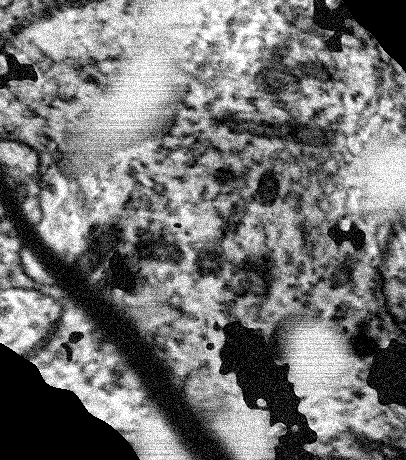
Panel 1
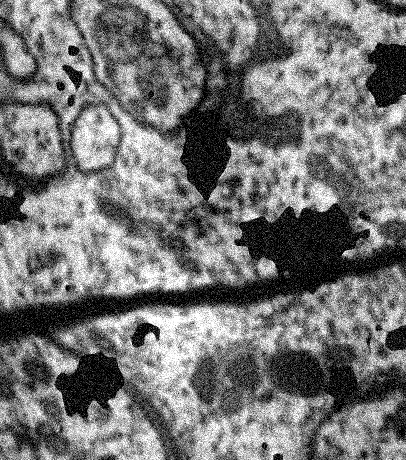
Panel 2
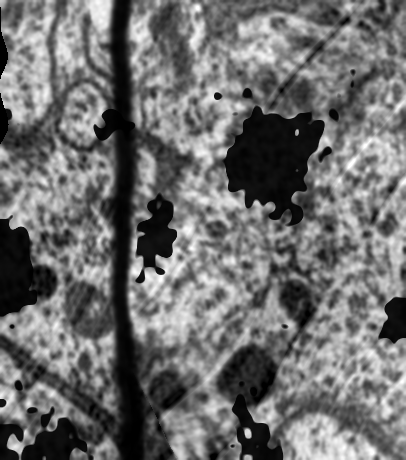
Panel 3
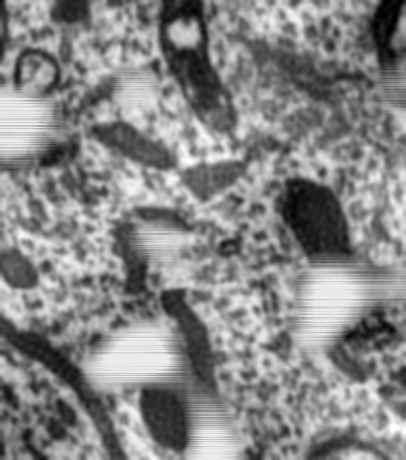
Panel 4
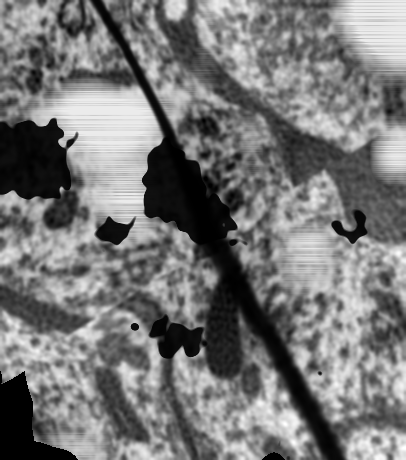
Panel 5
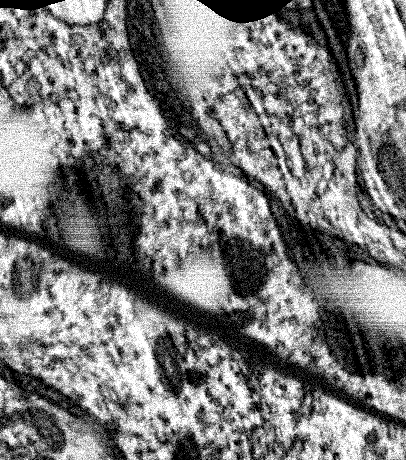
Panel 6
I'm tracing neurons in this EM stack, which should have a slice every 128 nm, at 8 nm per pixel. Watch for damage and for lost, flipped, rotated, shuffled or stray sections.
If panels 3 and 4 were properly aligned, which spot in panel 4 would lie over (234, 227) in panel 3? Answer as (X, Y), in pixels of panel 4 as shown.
(243, 245)

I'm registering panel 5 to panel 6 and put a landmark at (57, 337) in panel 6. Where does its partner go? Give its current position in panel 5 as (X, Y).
(91, 255)

